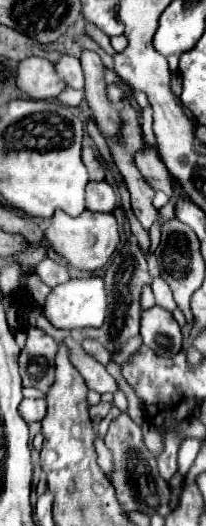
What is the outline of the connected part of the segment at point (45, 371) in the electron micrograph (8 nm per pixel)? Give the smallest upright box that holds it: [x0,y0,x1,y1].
[19,327,57,393]

